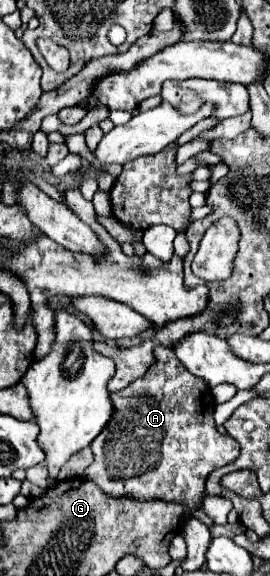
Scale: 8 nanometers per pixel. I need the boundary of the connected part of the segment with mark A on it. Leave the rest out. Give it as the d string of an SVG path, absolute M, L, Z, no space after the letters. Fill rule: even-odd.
M156 346L152 368L148 368L144 376L130 382L126 388L112 392L110 398L114 404L114 414L104 430L90 444L94 452L94 462L86 468L86 472L104 472L104 492L108 492L110 496L128 494L140 498L166 498L184 502L192 508L194 518L202 520L206 526L212 526L212 520L208 520L208 516L204 516L202 512L204 482L212 470L236 460L236 456L240 454L240 446L234 438L218 434L212 418L214 398L208 384L182 368L180 360L172 356L170 348Z

